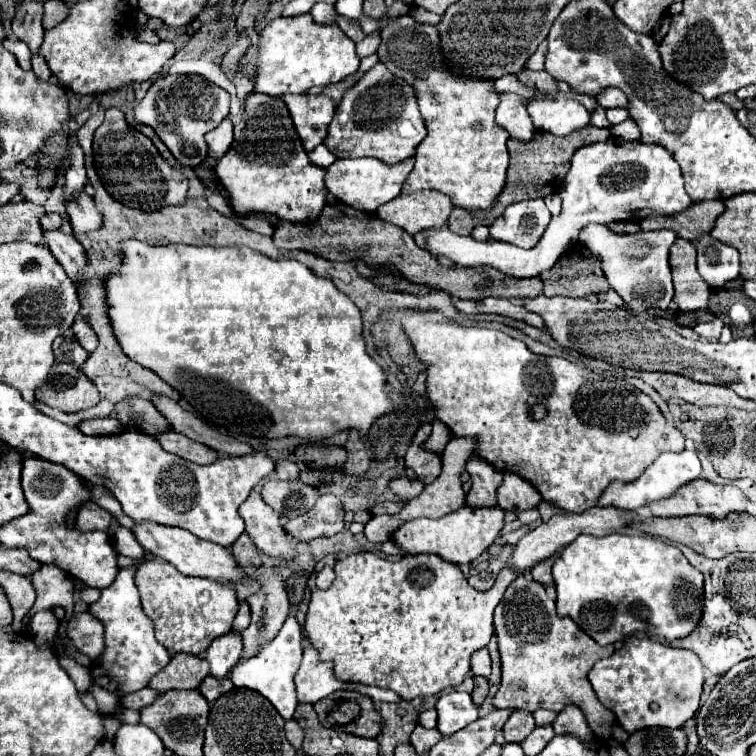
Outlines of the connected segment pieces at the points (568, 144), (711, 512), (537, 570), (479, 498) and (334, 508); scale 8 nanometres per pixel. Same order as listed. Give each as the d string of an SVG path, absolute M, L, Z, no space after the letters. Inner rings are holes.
M588 125L580 131L574 131L572 135L566 135L566 137L556 137L552 133L546 133L546 131L536 131L534 139L530 143L520 143L516 139L510 139L508 141L508 151L510 151L510 167L508 167L508 181L506 181L506 187L504 191L500 193L500 197L496 199L496 203L492 205L490 211L486 213L480 213L480 215L472 215L464 209L454 209L452 215L450 215L450 221L452 221L452 231L456 231L458 235L470 235L474 225L482 223L482 225L492 225L494 219L498 219L502 215L502 211L512 205L512 203L518 203L518 201L524 201L524 199L536 199L536 197L546 197L546 195L552 195L552 193L558 193L560 187L562 187L562 181L570 169L570 159L572 155L588 145L588 143L596 143L596 141L604 141L610 137L610 131L604 129L604 127L596 127L596 125Z
M698 479L688 487L682 487L672 499L660 503L648 503L654 517L684 517L704 515L722 519L728 513L750 513L748 497L734 485L714 485Z
M546 559L544 563L538 563L534 569L532 569L532 577L534 581L538 581L544 589L552 589L554 583L552 583L552 559Z
M476 457L468 461L466 471L472 477L472 487L466 495L468 507L496 507L496 489L502 483L502 473Z
M320 495L316 505L300 515L290 519L284 525L284 531L298 541L312 541L316 537L332 537L344 527L344 509L336 495Z

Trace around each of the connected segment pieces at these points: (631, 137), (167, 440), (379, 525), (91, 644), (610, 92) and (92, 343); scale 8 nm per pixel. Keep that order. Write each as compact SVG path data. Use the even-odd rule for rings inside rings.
M628 117L624 123L614 125L612 135L622 137L622 139L626 139L626 141L636 141L636 139L640 139L640 129L638 129L636 121L634 121L632 117Z
M176 431L158 433L158 435L154 435L154 439L162 445L164 451L168 451L172 455L178 455L178 457L182 457L186 461L198 463L198 465L208 465L208 463L212 463L218 457L218 453L212 451L210 447L200 445L200 443L180 435Z
M380 515L372 517L364 525L364 535L370 543L382 543L390 539L390 529L396 529L400 523L400 515Z
M90 611L72 617L66 631L74 647L90 659L98 659L104 653L104 627Z
M609 87L604 93L600 93L596 101L604 108L626 108L628 105L628 97L620 89L614 87Z
M76 317L74 325L72 325L72 331L74 331L76 339L80 341L80 345L82 345L88 353L92 353L92 351L96 349L98 337L96 337L96 333L92 331L92 327L90 327L82 317Z

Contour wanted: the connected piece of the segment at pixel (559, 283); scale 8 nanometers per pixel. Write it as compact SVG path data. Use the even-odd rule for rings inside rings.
M566 253L540 279L544 283L544 295L586 297L590 293L604 293L610 289L602 273L600 261L572 261Z

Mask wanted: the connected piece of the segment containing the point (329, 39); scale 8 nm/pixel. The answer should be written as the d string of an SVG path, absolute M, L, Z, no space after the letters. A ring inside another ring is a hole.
M308 13L292 19L279 17L270 21L258 35L258 45L254 55L254 71L256 71L254 91L270 97L284 95L284 93L306 93L314 85L332 85L342 81L344 77L356 73L358 65L360 65L360 57L356 55L354 41L348 39L338 25L316 25Z

